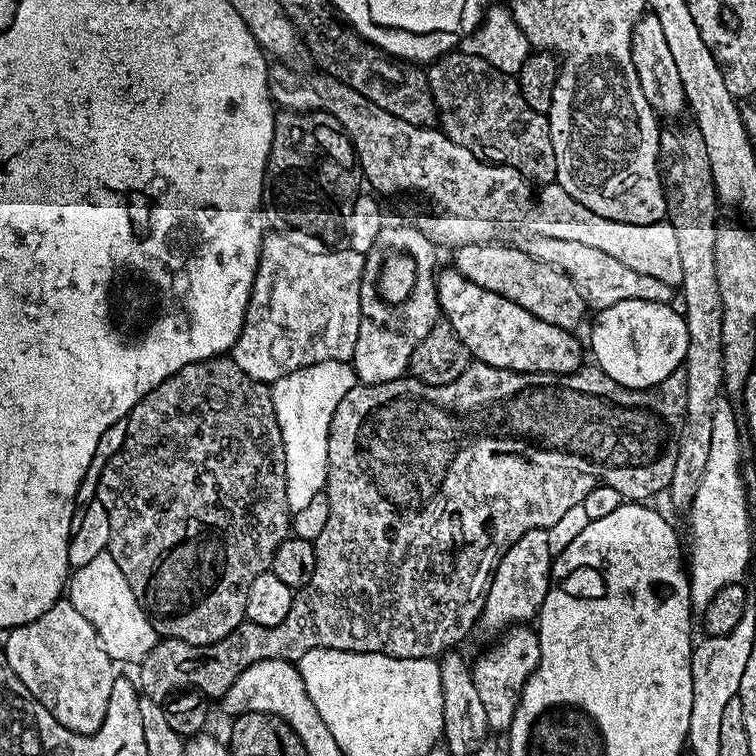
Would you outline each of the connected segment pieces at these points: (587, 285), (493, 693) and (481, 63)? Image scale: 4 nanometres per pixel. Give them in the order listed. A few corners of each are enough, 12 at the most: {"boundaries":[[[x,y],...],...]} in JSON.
{"boundaries":[[[540,236],[536,259],[566,274],[585,305],[672,304],[673,285],[611,254]],[[512,626],[471,665],[486,722],[507,733],[540,661],[532,626]],[[461,50],[426,75],[445,135],[533,185],[555,181],[548,117],[515,75]]]}

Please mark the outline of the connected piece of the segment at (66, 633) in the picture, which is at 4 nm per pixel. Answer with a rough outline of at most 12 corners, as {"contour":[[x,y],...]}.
{"contour":[[67,598],[11,629],[10,670],[91,736],[114,661]]}

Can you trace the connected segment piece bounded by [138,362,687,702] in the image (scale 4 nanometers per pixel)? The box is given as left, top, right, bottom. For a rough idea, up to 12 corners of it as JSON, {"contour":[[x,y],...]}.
{"contour":[[686,374],[357,383],[278,626],[157,639],[223,698],[311,648],[439,658],[526,530],[674,478]]}

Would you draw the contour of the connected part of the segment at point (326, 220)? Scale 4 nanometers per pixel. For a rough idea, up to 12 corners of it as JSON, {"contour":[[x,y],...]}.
{"contour":[[277,111],[263,203],[293,233],[347,237],[356,152],[328,112]]}

